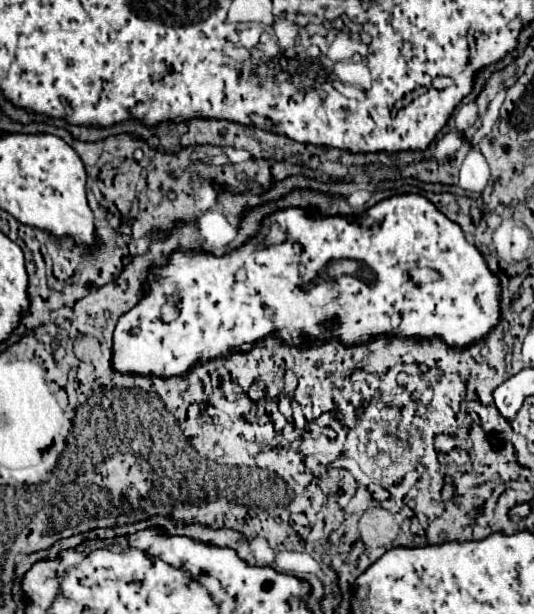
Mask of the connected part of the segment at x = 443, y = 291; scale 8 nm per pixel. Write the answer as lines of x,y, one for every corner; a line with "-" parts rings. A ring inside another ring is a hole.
399,194
399,196
391,196
379,204
375,204
373,208
367,210
367,216
373,218
377,222
377,226
371,226
371,228
363,228
359,226
357,222
353,222
351,218
343,218
343,216
331,216
331,218
321,218
319,214
313,214
311,218
307,216
305,210
301,208
289,208
289,210
281,210
281,212
275,212
271,218
267,218
263,224
267,226
269,220
275,220
277,224
281,224
281,230
293,240
293,242
287,242
287,244
279,244
279,246
267,246
263,250
255,250
255,246
251,246
249,242
241,248
237,248
235,252
227,254
227,256
211,256
211,254
205,254
205,252
175,252
167,264
167,274
165,270
159,274
159,278
163,278
163,284
157,280
155,284
151,284
151,290
149,294
145,294
135,308
131,308
127,314
121,316
121,320
117,322
117,328
115,328
115,334
113,334
113,348
111,348
111,368
115,372
123,372
123,374
137,374
137,376
155,376
155,378
173,378
173,376
187,376
187,372
197,366
197,364
207,364
209,360
215,360
215,358
227,358
231,352
251,352
253,346
259,342
259,340
265,340
267,336
275,336
281,344
287,344
287,346
295,346
295,348
309,348
313,344
325,344
333,338
337,338
343,346
361,346
361,344
369,344
373,342
375,338
379,336
387,336
391,338
393,336
393,328
391,328
391,316
395,312
401,314
401,324
397,328
397,336
399,338
413,338
417,342
421,340
433,340
433,338
441,338
449,348
469,348
477,342
483,342
485,336
499,324
501,320
501,280
497,278
495,272
489,270
487,262
483,260
483,256
479,254
479,250
467,242
463,230
451,222
447,216
443,216
427,198
419,196
419,194
-
293,252
303,252
303,262
305,262
305,272
299,272
297,264
293,264
-
345,262
355,262
355,264
361,264
361,270
353,270
353,272
345,272
343,270
343,264
-
407,266
413,266
413,268
431,268
437,272
437,278
431,280
431,282
425,282
423,286
415,286
409,278
407,278
-
169,296
179,296
179,304
177,304
177,310
179,310
179,316
177,320
173,320
171,324
165,324
161,322
159,318
159,312
161,308
165,306
167,298

